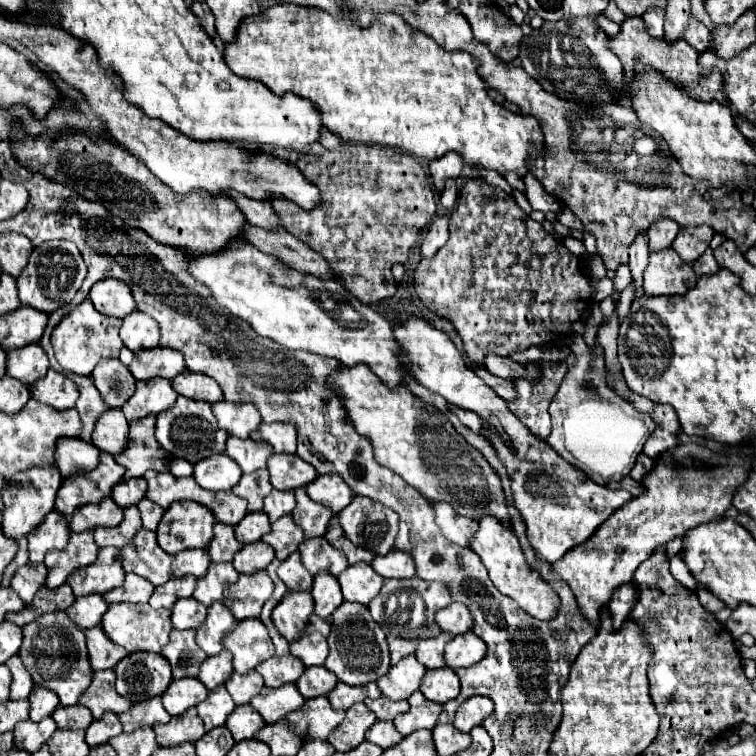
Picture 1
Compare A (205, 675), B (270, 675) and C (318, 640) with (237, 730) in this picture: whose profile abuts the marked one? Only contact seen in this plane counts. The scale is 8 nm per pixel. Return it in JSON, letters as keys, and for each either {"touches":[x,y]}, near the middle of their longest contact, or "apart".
{"A":"apart","B":"apart","C":"apart"}

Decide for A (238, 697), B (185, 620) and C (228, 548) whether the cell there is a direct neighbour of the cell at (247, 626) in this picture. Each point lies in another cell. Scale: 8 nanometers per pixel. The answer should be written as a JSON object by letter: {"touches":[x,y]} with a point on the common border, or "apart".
{"A":{"touches":[244,673]},"B":"apart","C":"apart"}

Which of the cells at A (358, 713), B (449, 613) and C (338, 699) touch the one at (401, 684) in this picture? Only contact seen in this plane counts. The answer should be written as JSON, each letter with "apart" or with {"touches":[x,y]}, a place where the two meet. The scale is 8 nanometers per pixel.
{"A":"apart","B":"apart","C":{"touches":[378,688]}}

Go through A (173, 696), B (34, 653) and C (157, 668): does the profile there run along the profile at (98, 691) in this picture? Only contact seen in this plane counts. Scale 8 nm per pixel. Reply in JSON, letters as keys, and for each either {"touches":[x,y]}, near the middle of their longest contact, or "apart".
{"A":"apart","B":{"touches":[87,687]},"C":{"touches":[117,689]}}

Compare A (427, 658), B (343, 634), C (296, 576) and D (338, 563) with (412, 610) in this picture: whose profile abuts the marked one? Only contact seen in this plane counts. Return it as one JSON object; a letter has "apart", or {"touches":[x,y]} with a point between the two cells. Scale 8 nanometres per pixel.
{"A":{"touches":[425,639]},"B":{"touches":[384,633]},"C":"apart","D":"apart"}

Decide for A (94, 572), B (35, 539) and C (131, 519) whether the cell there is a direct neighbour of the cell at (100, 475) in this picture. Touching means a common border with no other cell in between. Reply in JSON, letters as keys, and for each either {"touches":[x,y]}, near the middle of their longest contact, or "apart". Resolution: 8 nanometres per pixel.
{"A":"apart","B":{"touches":[61,513]},"C":"apart"}

